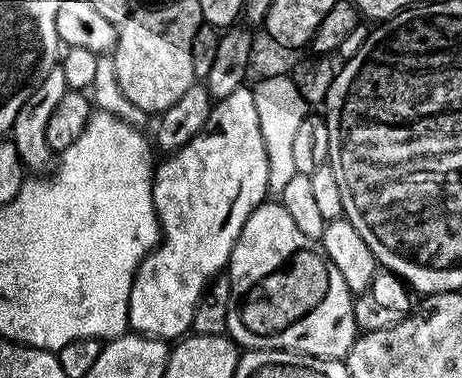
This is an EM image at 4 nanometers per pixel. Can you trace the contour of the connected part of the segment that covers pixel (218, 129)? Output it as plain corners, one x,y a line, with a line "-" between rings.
244,86
218,101
201,131
164,160
167,161
160,168
158,165
154,169
151,182
161,239
135,272
133,286
129,290
127,322
132,333
175,342
191,332
193,310
205,282
220,275
230,264
231,251
241,234
241,226
245,226
249,214
253,214
258,204
264,203
269,196
269,166
261,126
257,122
254,91

